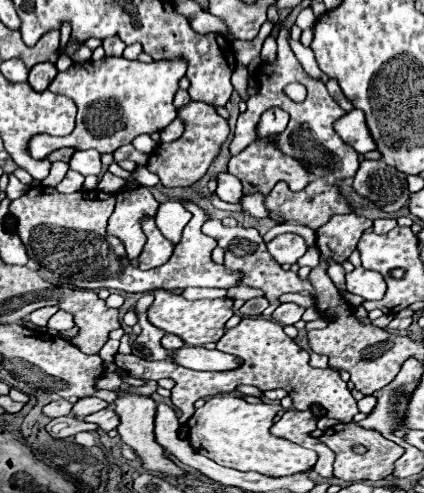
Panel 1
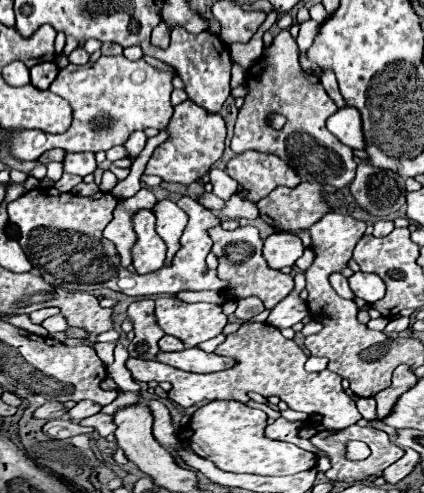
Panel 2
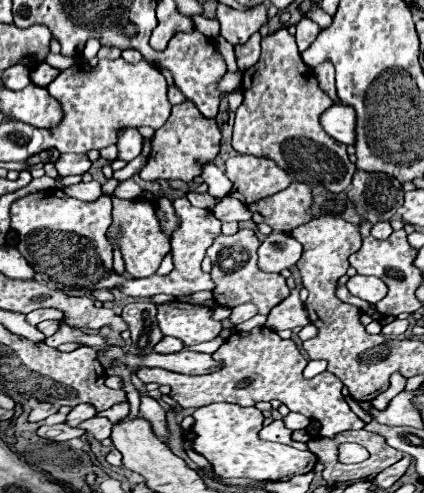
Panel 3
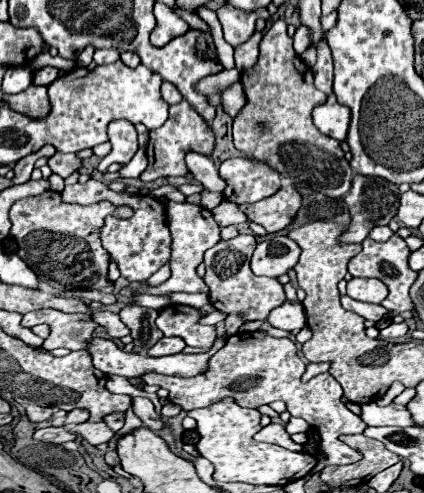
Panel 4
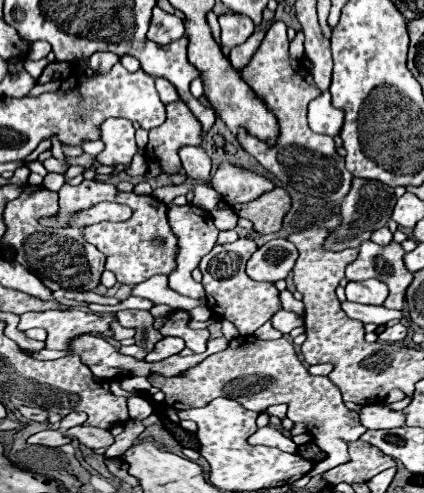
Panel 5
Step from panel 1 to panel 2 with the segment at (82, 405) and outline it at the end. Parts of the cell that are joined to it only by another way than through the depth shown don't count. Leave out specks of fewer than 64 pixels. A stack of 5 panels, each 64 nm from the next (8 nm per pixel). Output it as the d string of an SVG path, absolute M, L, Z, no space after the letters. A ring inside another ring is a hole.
M84 400L84 402L78 402L72 410L68 410L68 416L70 416L74 422L80 422L82 418L88 418L90 414L96 414L96 412L100 412L100 410L102 410L100 404L92 402L92 400Z

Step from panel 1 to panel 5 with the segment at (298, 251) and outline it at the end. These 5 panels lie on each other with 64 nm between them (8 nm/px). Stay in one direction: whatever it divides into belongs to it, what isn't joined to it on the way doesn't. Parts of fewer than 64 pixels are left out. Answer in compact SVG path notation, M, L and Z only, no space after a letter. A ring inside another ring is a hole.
M274 238L262 244L248 260L248 276L260 282L276 282L286 278L298 258L296 246L286 238Z

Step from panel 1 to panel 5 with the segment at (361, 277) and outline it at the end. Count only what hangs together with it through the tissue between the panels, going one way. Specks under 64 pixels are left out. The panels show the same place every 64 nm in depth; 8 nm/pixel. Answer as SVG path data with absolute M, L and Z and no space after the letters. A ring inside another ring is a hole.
M376 278L364 280L364 282L348 282L346 284L346 298L350 302L360 304L384 304L388 296L388 286Z

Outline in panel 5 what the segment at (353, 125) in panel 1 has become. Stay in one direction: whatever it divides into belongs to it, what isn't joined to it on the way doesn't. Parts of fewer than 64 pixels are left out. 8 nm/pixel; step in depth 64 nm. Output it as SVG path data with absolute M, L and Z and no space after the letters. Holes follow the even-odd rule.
M322 92L308 106L308 124L318 134L338 136L344 124L344 110L332 106L330 92Z

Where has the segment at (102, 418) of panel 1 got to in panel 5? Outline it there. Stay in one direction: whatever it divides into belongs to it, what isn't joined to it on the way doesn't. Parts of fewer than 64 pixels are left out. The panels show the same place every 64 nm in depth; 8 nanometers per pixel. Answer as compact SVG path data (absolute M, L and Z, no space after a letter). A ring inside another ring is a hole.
M74 426L66 430L66 436L76 438L80 444L98 450L98 448L108 448L114 442L114 436L106 428L96 428L96 426Z

